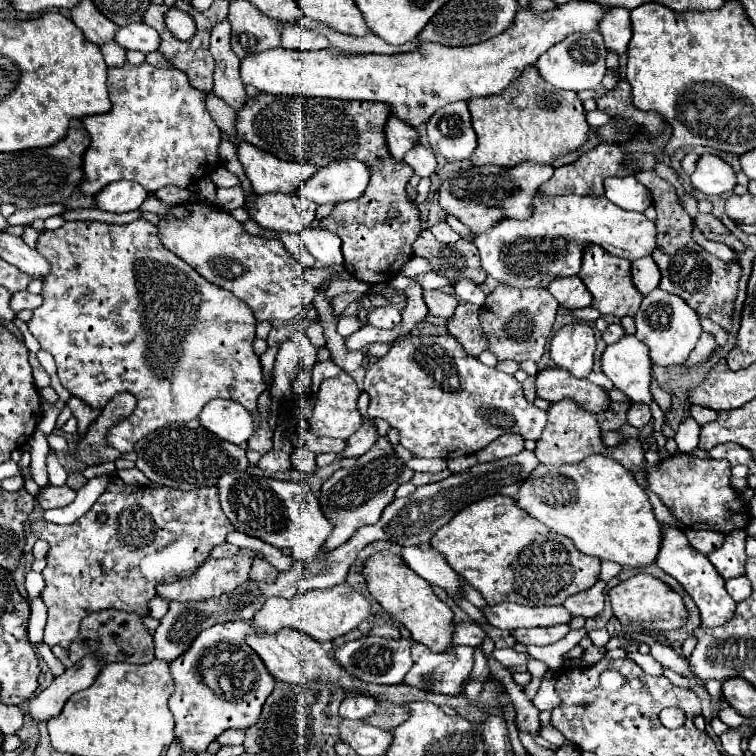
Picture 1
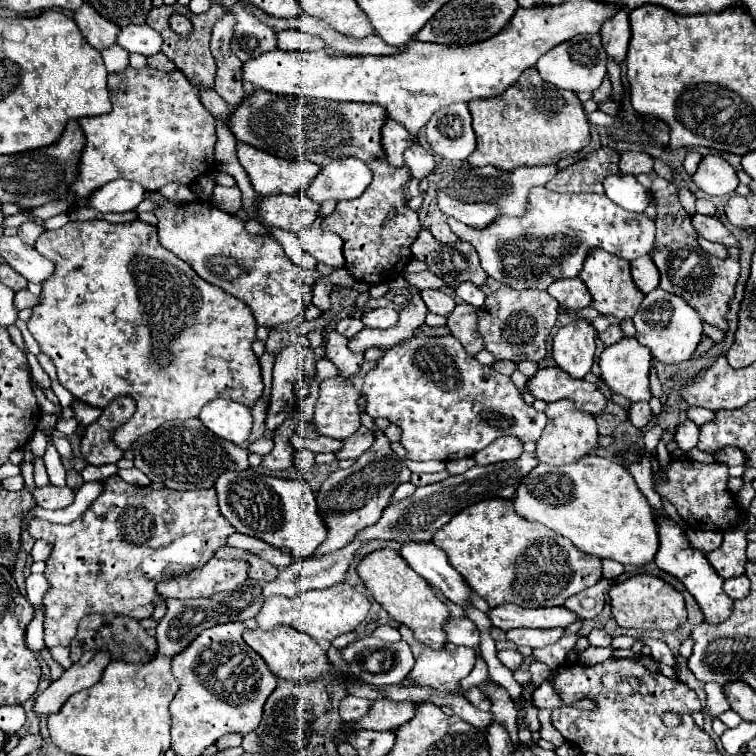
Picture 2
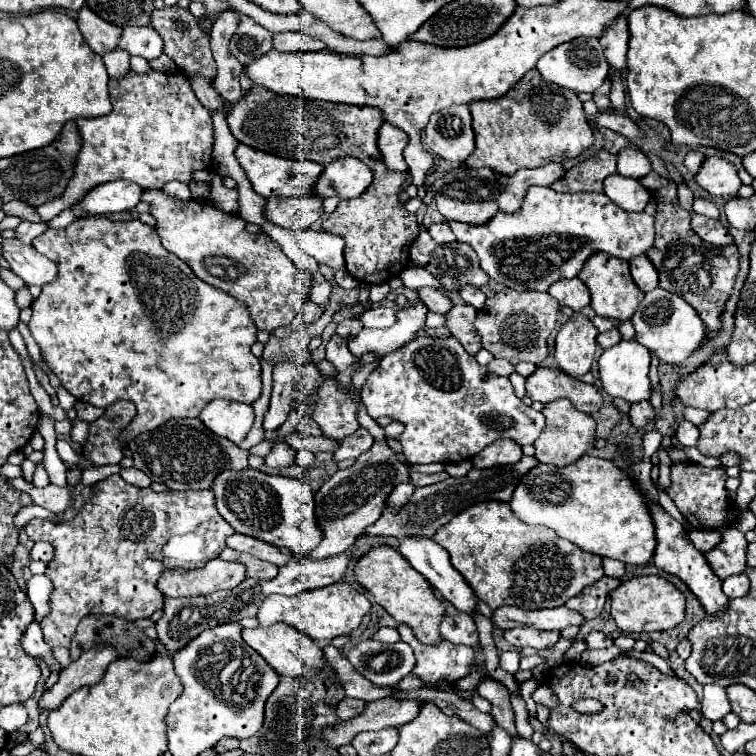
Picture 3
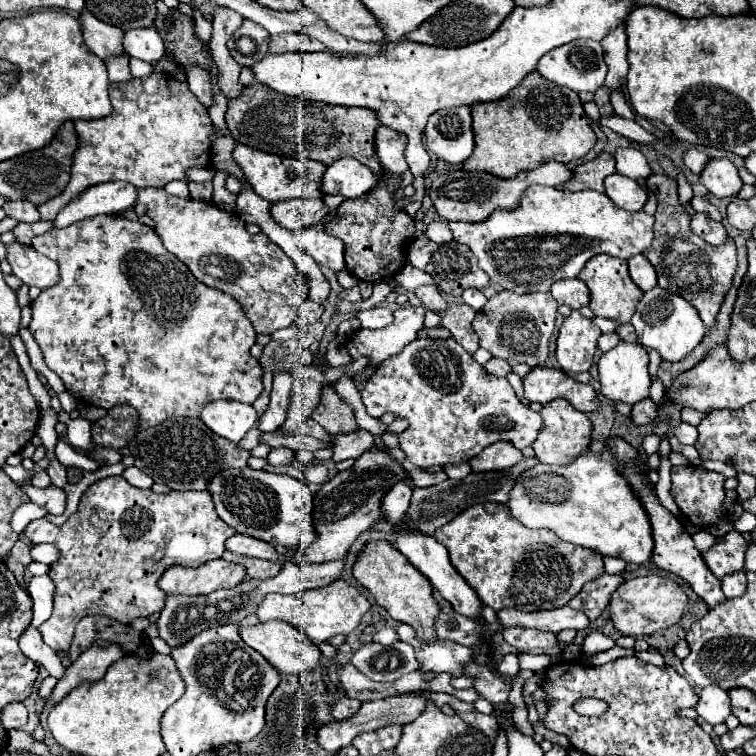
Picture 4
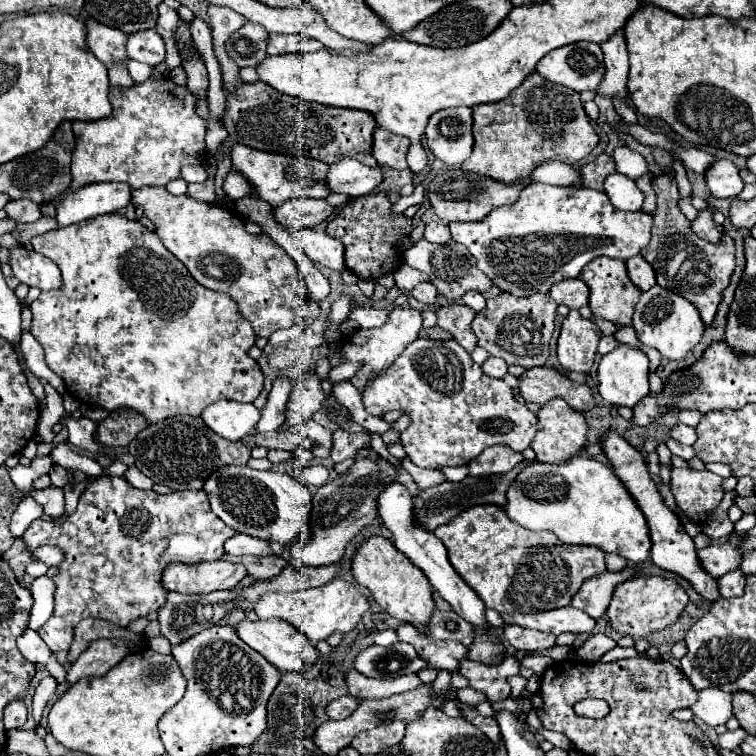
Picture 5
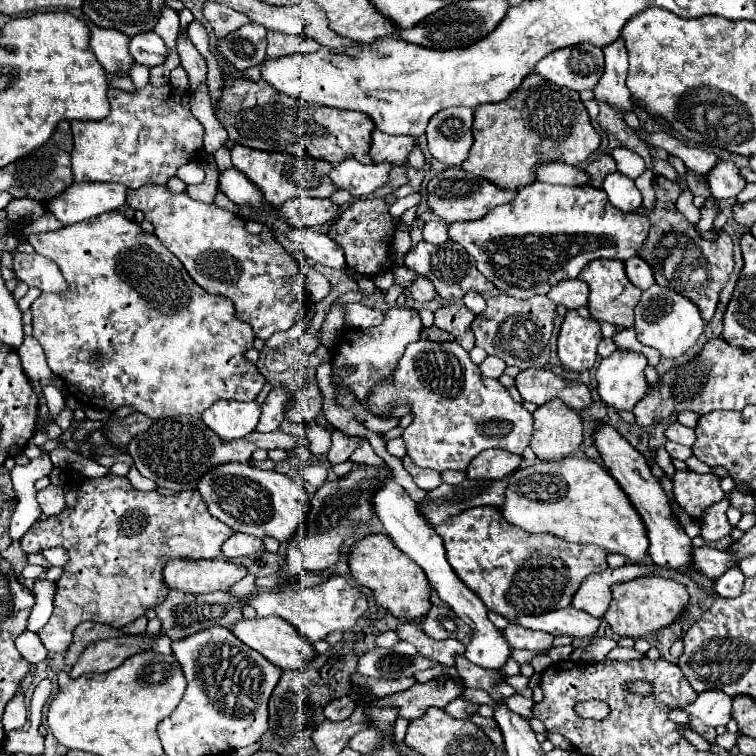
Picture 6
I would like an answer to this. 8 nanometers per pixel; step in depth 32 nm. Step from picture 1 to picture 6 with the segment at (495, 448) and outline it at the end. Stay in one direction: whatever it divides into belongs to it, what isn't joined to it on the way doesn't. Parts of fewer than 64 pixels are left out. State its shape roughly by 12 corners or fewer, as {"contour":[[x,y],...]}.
{"contour":[[484,450],[468,466],[470,480],[500,480],[522,456]]}

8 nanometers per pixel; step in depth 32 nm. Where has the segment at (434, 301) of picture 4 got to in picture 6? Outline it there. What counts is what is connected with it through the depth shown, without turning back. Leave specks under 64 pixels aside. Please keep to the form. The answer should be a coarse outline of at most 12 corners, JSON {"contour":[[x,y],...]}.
{"contour":[[416,276],[408,286],[412,298],[430,302],[436,296],[432,282]]}

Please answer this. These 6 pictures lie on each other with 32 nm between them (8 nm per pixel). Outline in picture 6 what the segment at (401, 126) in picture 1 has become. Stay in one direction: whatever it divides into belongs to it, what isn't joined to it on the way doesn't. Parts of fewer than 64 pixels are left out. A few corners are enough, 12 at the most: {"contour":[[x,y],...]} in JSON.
{"contour":[[372,132],[368,154],[374,162],[404,166],[418,144],[414,136]]}

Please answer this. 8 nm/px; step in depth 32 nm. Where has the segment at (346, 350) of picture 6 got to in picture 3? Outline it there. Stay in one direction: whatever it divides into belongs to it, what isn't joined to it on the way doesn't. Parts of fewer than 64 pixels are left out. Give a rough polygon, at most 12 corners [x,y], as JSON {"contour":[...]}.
{"contour":[[422,302],[396,312],[384,330],[362,328],[348,340],[360,358],[372,352],[382,360],[424,328],[428,308]]}

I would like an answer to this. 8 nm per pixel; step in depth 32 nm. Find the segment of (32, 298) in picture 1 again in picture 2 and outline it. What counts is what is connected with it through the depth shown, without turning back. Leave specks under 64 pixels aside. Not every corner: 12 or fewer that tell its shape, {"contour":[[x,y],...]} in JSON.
{"contour":[[26,288],[16,292],[14,306],[18,310],[32,308],[38,296],[32,296]]}

